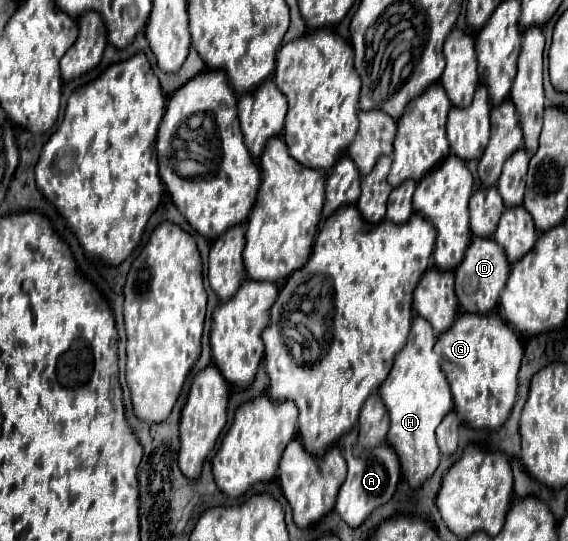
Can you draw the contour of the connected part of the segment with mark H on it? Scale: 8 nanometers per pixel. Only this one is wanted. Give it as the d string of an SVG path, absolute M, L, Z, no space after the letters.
M416 315L412 319L408 343L396 355L394 367L380 387L380 395L390 413L390 431L386 435L386 441L398 451L402 473L412 487L420 487L422 481L436 471L440 461L440 451L436 445L436 427L442 421L442 415L452 409L450 385L442 375L438 355L432 351L434 339L436 333L430 323Z

